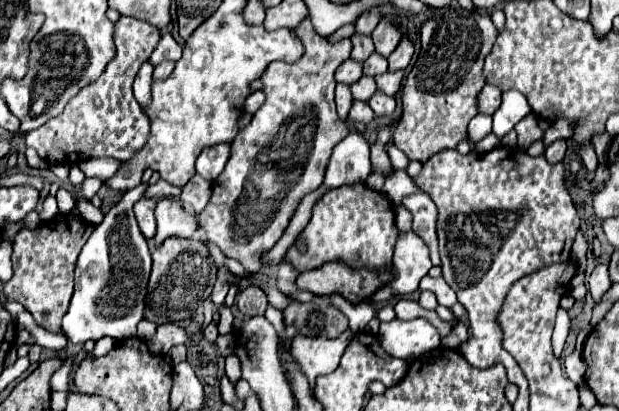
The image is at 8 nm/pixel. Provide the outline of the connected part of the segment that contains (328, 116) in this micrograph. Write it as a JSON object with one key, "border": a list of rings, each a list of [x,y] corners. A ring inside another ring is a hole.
{"border":[[[309,19],[295,29],[295,35],[303,41],[305,55],[295,63],[273,61],[265,69],[261,81],[267,99],[253,115],[251,123],[235,137],[231,159],[227,161],[223,175],[213,181],[209,205],[199,213],[199,225],[205,229],[207,239],[227,257],[237,259],[249,273],[269,275],[269,271],[259,263],[259,253],[271,249],[281,239],[299,201],[323,183],[333,147],[349,133],[349,127],[335,111],[333,73],[349,59],[351,41],[341,39],[333,45],[327,43],[325,37],[315,35]],[[251,171],[293,171],[293,189],[277,207],[273,203],[241,207]]]}

